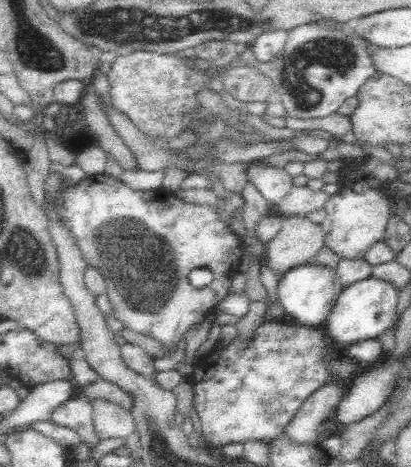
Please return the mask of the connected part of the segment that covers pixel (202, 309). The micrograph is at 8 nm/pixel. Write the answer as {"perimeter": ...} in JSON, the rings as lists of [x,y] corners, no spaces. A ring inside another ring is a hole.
{"perimeter":[[[92,174],[87,175],[85,178],[81,178],[80,182],[76,185],[68,184],[67,188],[60,194],[62,200],[62,212],[67,220],[68,227],[71,230],[71,234],[76,239],[77,246],[80,248],[81,254],[87,267],[92,266],[101,271],[104,280],[106,281],[106,295],[109,302],[114,306],[112,308],[112,315],[124,324],[124,328],[139,332],[139,334],[146,334],[155,340],[158,340],[164,346],[168,346],[168,354],[171,355],[177,350],[177,344],[181,342],[181,338],[191,332],[192,329],[207,316],[212,314],[215,310],[215,306],[220,300],[223,300],[229,294],[229,288],[231,288],[233,277],[239,273],[239,265],[241,264],[241,256],[244,254],[244,244],[242,238],[237,236],[231,229],[231,220],[233,215],[237,212],[243,214],[245,199],[242,193],[231,193],[227,190],[227,196],[225,201],[218,202],[218,210],[209,207],[208,204],[191,204],[177,198],[171,191],[165,190],[163,187],[153,189],[150,191],[133,190],[129,188],[119,178],[112,177],[111,175]],[[193,268],[210,268],[213,273],[213,279],[207,286],[203,288],[196,288],[189,282],[188,274]]]}

